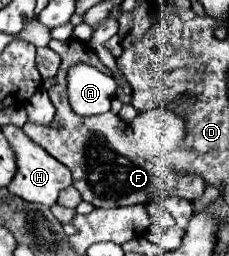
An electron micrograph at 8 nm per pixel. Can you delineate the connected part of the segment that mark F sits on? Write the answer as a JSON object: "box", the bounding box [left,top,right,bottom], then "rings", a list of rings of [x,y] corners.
{"box":[23,39,205,207],"rings":[[[51,39],[49,47],[59,53],[61,65],[55,75],[55,85],[49,89],[49,99],[55,105],[55,121],[53,125],[39,125],[39,123],[25,123],[23,131],[31,141],[41,145],[47,153],[51,153],[59,163],[69,167],[73,173],[73,187],[81,193],[85,201],[95,207],[119,207],[119,205],[135,205],[135,203],[151,203],[165,195],[179,195],[188,201],[193,201],[203,195],[205,179],[197,173],[184,174],[179,179],[172,172],[165,161],[166,155],[151,155],[145,151],[133,135],[131,123],[140,113],[131,104],[124,104],[118,113],[103,113],[95,117],[79,117],[71,111],[67,103],[65,91],[65,73],[71,63],[85,61],[97,67],[103,73],[111,73],[109,67],[101,63],[101,59],[89,49],[87,43],[79,39],[69,41],[55,41]]]}

